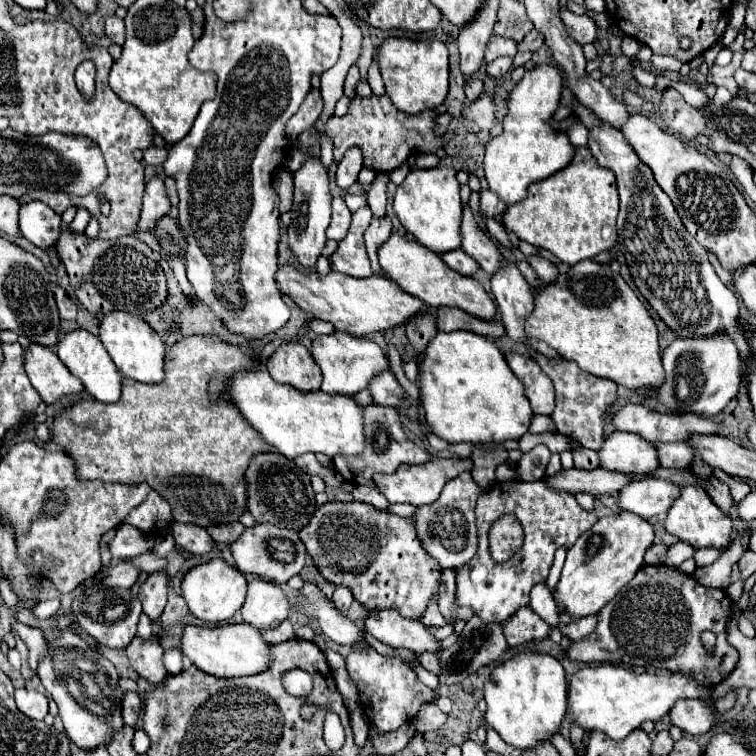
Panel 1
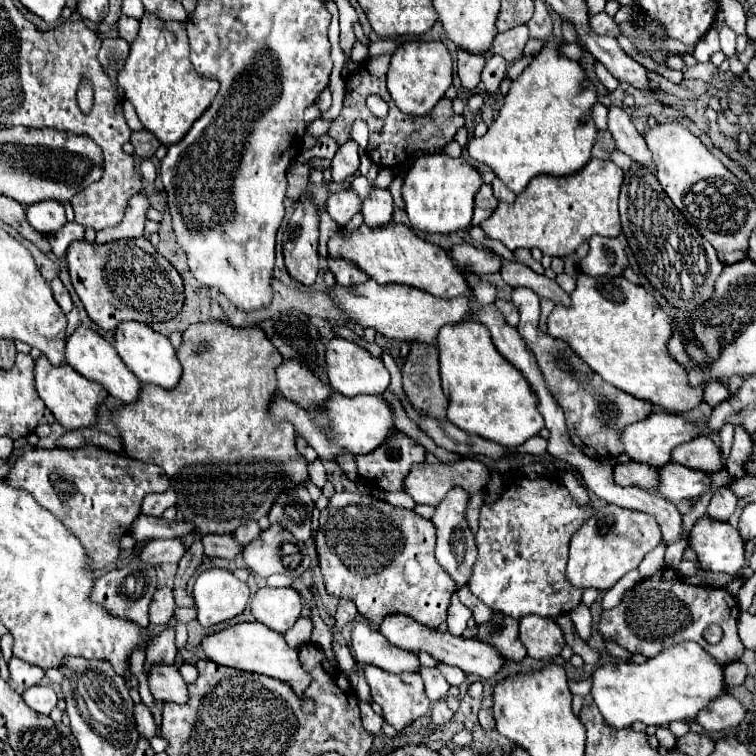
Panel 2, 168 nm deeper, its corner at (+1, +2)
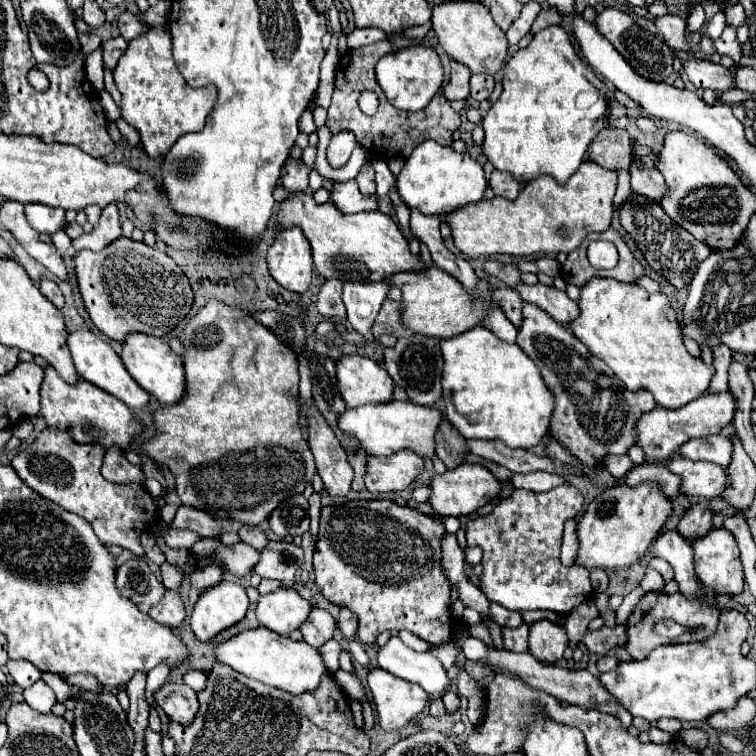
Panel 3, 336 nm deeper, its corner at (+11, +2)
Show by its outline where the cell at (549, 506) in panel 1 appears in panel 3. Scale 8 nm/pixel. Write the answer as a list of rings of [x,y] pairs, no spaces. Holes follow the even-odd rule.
[[[558,486],[550,492],[530,492],[530,490],[512,490],[490,514],[468,520],[466,524],[466,542],[468,546],[480,546],[484,550],[482,566],[484,574],[480,578],[482,592],[490,602],[502,604],[508,610],[552,610],[556,614],[568,614],[572,608],[582,604],[592,596],[590,574],[584,568],[566,568],[560,562],[560,544],[562,530],[568,518],[574,518],[584,500],[578,488]]]

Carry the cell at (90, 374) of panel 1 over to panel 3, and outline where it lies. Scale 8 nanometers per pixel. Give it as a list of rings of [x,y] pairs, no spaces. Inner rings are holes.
[[[78,330],[78,332],[72,332],[68,336],[68,348],[70,348],[70,354],[74,358],[76,370],[78,370],[78,374],[80,374],[82,380],[88,380],[88,382],[100,386],[102,390],[110,392],[112,396],[116,396],[118,400],[122,400],[132,410],[148,406],[150,394],[136,384],[136,380],[128,374],[126,366],[122,364],[122,358],[112,350],[112,346],[106,340],[102,340],[100,336],[96,336],[90,330]]]

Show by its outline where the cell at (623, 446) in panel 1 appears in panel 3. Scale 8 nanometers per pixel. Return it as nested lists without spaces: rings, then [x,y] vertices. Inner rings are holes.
[[[708,392],[708,394],[702,394],[700,398],[688,402],[686,406],[680,406],[676,410],[656,406],[652,412],[644,414],[638,420],[636,444],[646,452],[648,462],[664,462],[670,458],[670,454],[674,450],[680,448],[680,444],[686,444],[692,438],[718,434],[722,428],[726,428],[734,420],[734,410],[736,410],[736,402],[734,402],[732,392],[724,392],[724,394]]]

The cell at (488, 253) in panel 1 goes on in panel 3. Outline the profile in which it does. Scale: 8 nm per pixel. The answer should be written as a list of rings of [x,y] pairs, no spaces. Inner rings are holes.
[[[518,284],[516,290],[524,298],[524,302],[538,304],[544,312],[548,312],[562,326],[568,326],[572,320],[576,320],[576,316],[580,316],[578,304],[572,302],[566,292],[560,292],[556,288],[548,288],[544,284],[536,284],[536,286]]]

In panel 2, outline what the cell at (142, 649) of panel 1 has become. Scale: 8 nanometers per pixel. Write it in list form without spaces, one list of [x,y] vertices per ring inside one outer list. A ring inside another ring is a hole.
[[[154,664],[154,668],[150,668],[148,674],[148,682],[150,682],[150,692],[156,700],[160,702],[176,702],[176,704],[184,704],[188,700],[188,690],[186,690],[186,682],[182,680],[178,668],[172,664]]]

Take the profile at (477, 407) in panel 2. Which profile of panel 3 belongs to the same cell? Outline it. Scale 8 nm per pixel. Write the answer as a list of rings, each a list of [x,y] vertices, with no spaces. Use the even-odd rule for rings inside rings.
[[[476,326],[456,338],[446,338],[440,342],[444,356],[444,376],[442,382],[452,390],[452,412],[446,412],[450,424],[464,438],[484,438],[484,440],[502,440],[512,448],[532,448],[548,432],[554,412],[554,396],[548,384],[544,384],[540,370],[530,360],[518,344],[508,344],[492,334],[484,326]]]

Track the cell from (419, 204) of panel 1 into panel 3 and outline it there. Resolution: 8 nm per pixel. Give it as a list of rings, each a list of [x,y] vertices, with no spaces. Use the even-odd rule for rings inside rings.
[[[424,140],[424,144],[418,144],[398,174],[398,194],[402,202],[424,214],[444,216],[468,202],[478,202],[484,198],[486,188],[488,182],[484,170],[470,154],[460,154],[450,146],[436,144],[434,140]]]

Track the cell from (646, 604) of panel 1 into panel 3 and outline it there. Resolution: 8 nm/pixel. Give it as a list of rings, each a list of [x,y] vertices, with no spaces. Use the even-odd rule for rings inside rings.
[[[648,592],[642,596],[642,600],[638,602],[636,610],[632,612],[630,620],[628,620],[628,642],[626,642],[626,650],[634,656],[634,660],[644,660],[654,648],[662,646],[662,644],[680,644],[680,642],[694,642],[694,640],[702,640],[714,634],[718,624],[718,612],[706,604],[696,604],[688,598],[684,598],[680,592],[676,594],[664,594],[664,592]],[[664,618],[672,618],[674,622],[686,626],[692,632],[682,634],[676,640],[668,640],[662,636],[654,634],[654,622],[660,622]]]

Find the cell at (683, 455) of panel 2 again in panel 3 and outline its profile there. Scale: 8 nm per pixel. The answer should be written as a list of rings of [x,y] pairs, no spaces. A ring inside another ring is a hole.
[[[714,434],[690,440],[680,446],[680,454],[688,460],[708,460],[720,466],[728,466],[732,458],[732,438]]]

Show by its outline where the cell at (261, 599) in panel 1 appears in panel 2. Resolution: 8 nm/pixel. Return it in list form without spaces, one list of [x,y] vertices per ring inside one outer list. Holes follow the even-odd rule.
[[[260,588],[250,604],[252,616],[274,632],[286,632],[302,612],[302,598],[294,588]]]

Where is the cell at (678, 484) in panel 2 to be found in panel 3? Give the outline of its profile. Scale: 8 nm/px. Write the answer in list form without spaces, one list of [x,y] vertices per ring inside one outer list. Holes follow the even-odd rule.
[[[676,458],[666,462],[666,466],[682,478],[682,494],[718,498],[728,486],[726,468],[712,462],[694,462],[686,458]]]

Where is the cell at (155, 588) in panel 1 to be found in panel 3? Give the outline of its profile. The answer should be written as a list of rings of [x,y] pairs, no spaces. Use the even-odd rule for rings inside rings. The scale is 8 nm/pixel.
[[[166,590],[164,598],[148,614],[156,622],[160,622],[164,626],[170,626],[170,628],[180,628],[184,618],[186,618],[184,602],[182,602],[180,594],[174,592],[174,590]]]

